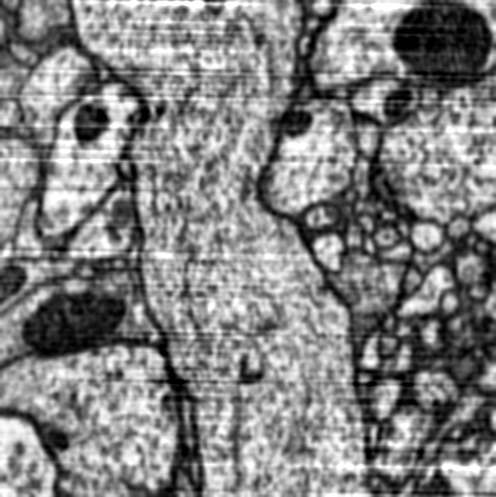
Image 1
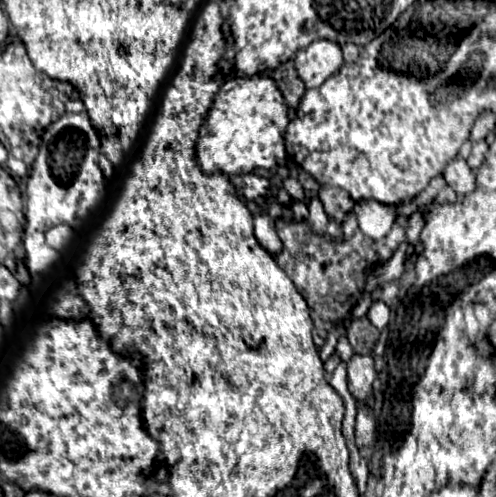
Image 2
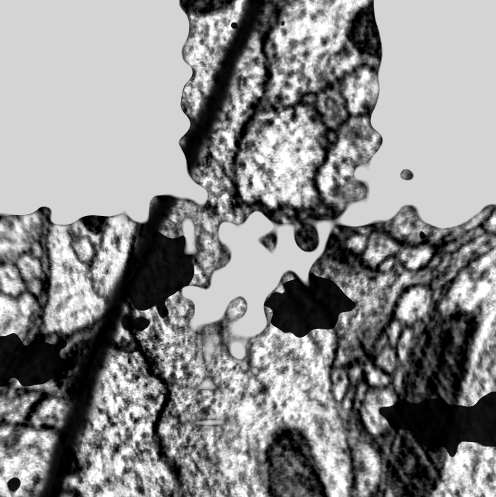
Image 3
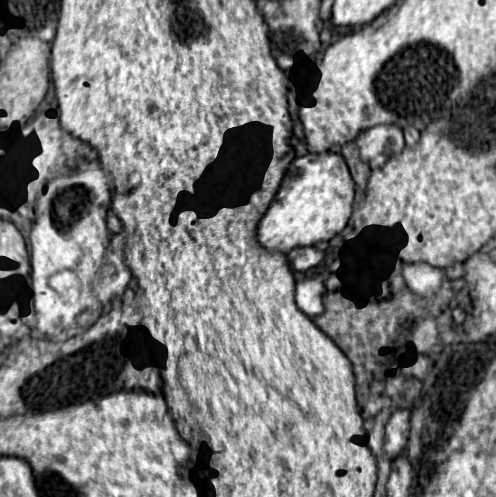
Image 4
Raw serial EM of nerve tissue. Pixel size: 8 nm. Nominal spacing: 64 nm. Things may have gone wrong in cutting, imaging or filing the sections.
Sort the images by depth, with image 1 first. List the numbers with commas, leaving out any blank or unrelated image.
1, 4, 2, 3

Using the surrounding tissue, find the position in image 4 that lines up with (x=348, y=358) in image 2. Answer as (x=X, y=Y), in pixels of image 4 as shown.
(x=388, y=414)

